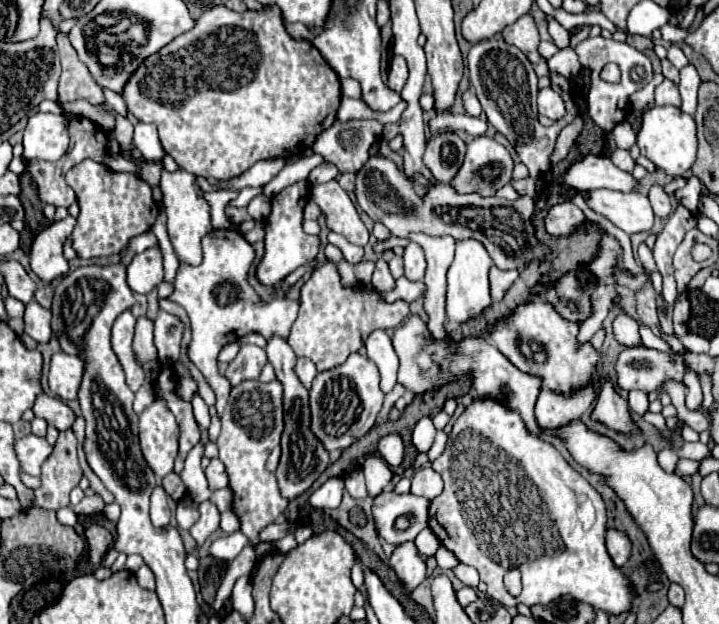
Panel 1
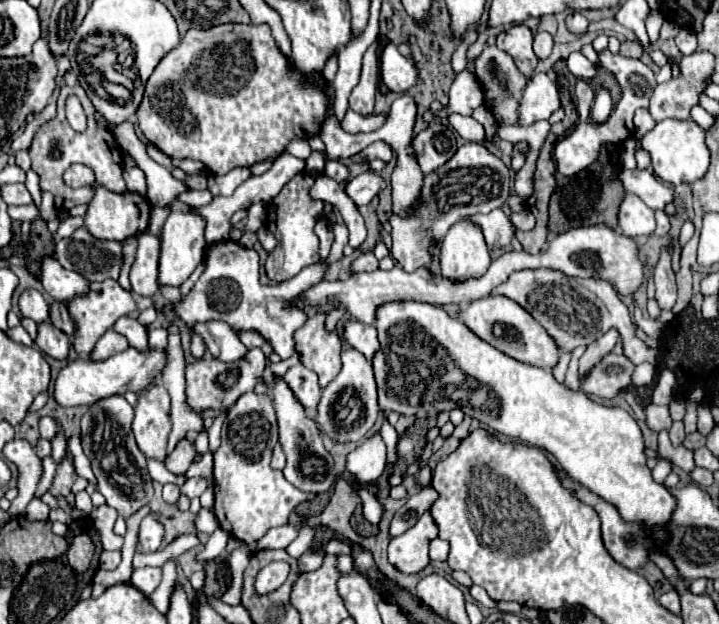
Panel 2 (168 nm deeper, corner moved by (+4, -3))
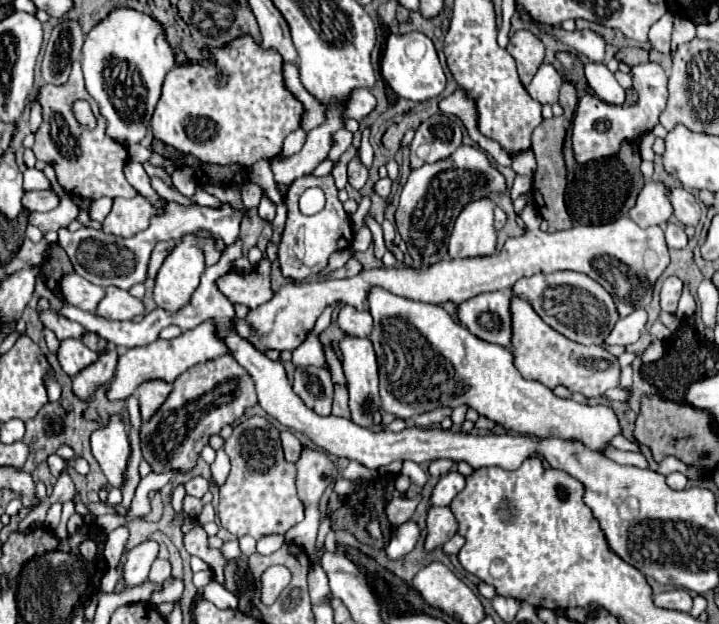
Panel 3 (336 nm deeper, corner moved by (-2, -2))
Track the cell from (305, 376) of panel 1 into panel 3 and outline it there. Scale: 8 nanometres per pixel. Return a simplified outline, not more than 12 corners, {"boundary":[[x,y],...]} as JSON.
{"boundary":[[297,367],[293,391],[329,415],[333,381],[323,367]]}

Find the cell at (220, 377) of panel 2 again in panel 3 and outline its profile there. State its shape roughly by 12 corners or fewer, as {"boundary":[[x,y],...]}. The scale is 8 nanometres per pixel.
{"boundary":[[231,355],[177,377],[141,427],[153,471],[193,469],[209,437],[257,405]]}

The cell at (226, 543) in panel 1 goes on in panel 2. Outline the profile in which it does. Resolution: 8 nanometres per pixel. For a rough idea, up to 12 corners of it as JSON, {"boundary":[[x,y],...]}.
{"boundary":[[271,528],[263,538],[273,548],[287,548],[299,528]]}

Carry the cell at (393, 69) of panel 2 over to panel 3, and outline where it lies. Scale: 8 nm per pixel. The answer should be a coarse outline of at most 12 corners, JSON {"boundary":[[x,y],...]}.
{"boundary":[[391,35],[381,75],[399,97],[433,99],[445,73],[431,39]]}

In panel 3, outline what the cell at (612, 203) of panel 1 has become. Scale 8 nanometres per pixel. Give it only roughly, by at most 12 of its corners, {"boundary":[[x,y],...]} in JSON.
{"boundary":[[647,181],[629,217],[639,227],[663,225],[673,213],[669,187]]}

